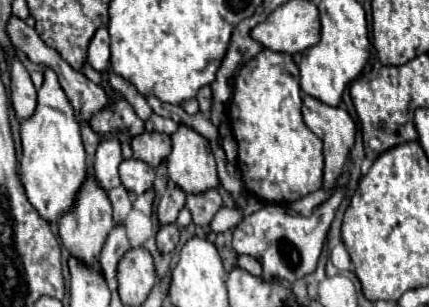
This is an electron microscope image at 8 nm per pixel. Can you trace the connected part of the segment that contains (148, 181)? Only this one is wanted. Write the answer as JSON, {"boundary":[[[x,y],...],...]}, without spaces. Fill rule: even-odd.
{"boundary":[[[124,159],[120,163],[120,179],[128,191],[140,195],[152,187],[154,169],[140,159]]]}

